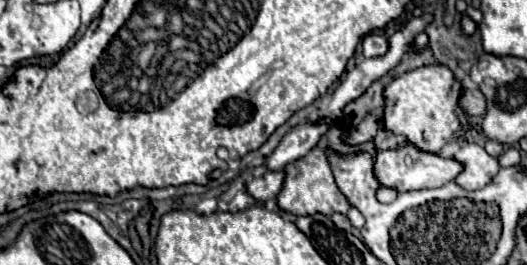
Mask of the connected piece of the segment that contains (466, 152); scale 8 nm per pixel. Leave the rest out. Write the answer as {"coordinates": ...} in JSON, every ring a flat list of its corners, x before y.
{"coordinates":[[477,144,461,146,459,152,453,154,453,160,463,164,461,174,455,178,455,184,461,186,463,190,479,190,499,172,497,158,489,156]]}

